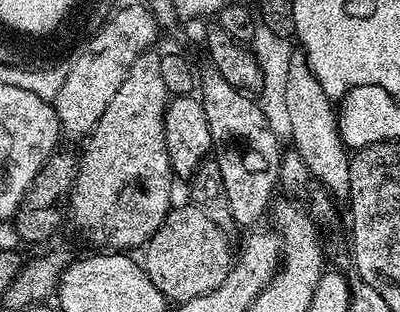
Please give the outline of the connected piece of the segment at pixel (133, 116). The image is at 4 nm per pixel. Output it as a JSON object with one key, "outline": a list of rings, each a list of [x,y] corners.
{"outline":[[[148,51],[139,54],[133,63],[125,83],[117,87],[117,95],[109,99],[105,115],[95,124],[86,138],[87,146],[77,157],[75,184],[69,194],[69,221],[72,221],[83,233],[91,233],[99,247],[111,251],[135,251],[146,246],[147,240],[161,227],[172,208],[171,160],[165,143],[165,123],[163,116],[167,110],[169,94],[161,79],[161,56],[158,52]]]}

